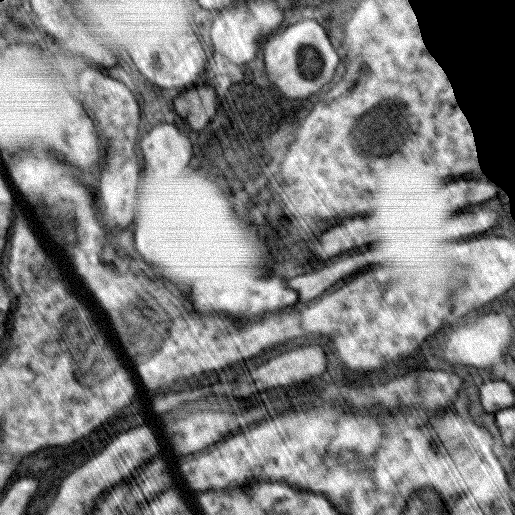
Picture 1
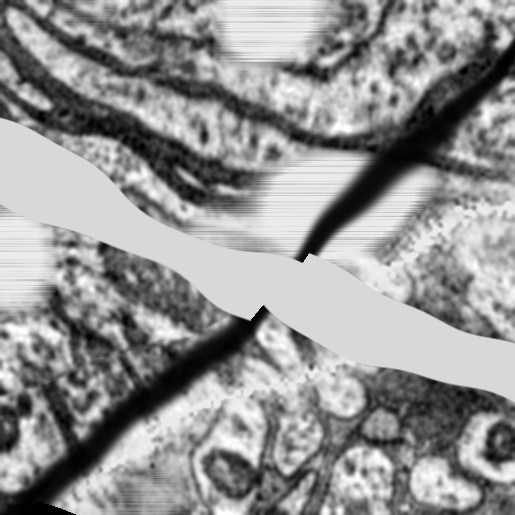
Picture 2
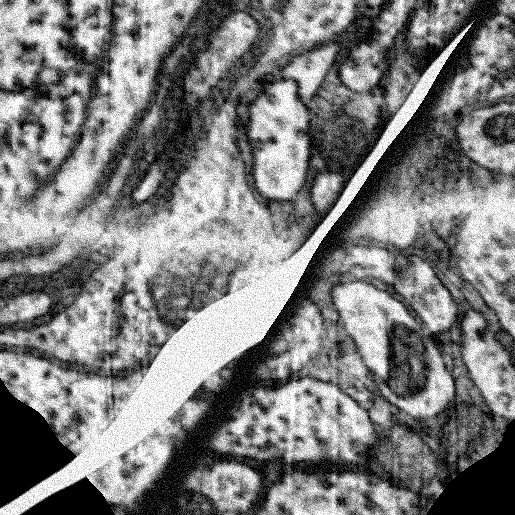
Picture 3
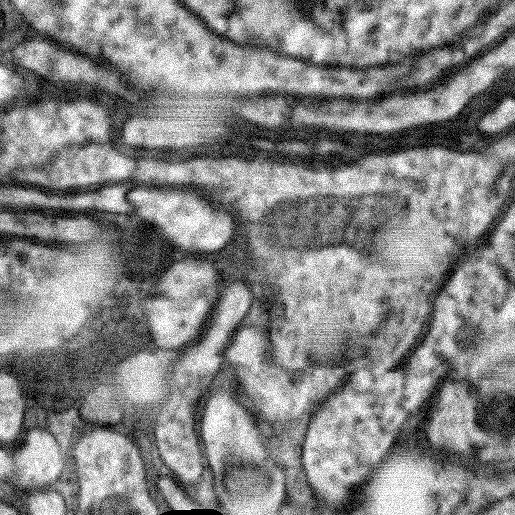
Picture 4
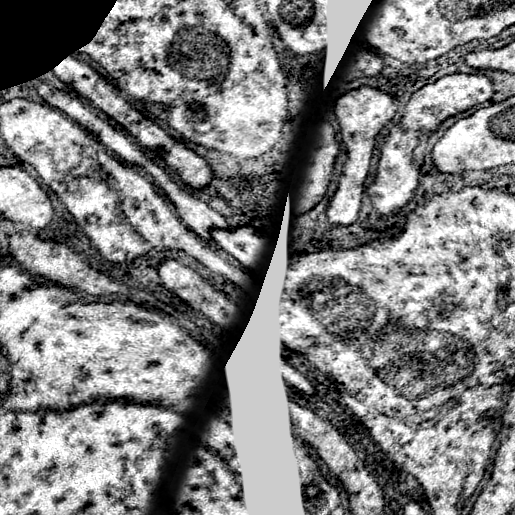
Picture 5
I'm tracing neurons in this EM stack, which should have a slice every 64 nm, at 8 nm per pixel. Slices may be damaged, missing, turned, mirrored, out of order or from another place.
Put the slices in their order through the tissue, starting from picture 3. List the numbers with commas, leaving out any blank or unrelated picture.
3, 5, 4, 1, 2

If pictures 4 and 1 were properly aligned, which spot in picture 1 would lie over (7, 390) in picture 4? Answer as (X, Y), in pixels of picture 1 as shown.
(288, 85)

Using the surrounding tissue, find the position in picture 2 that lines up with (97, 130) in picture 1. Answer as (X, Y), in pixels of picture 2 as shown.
(277, 421)

